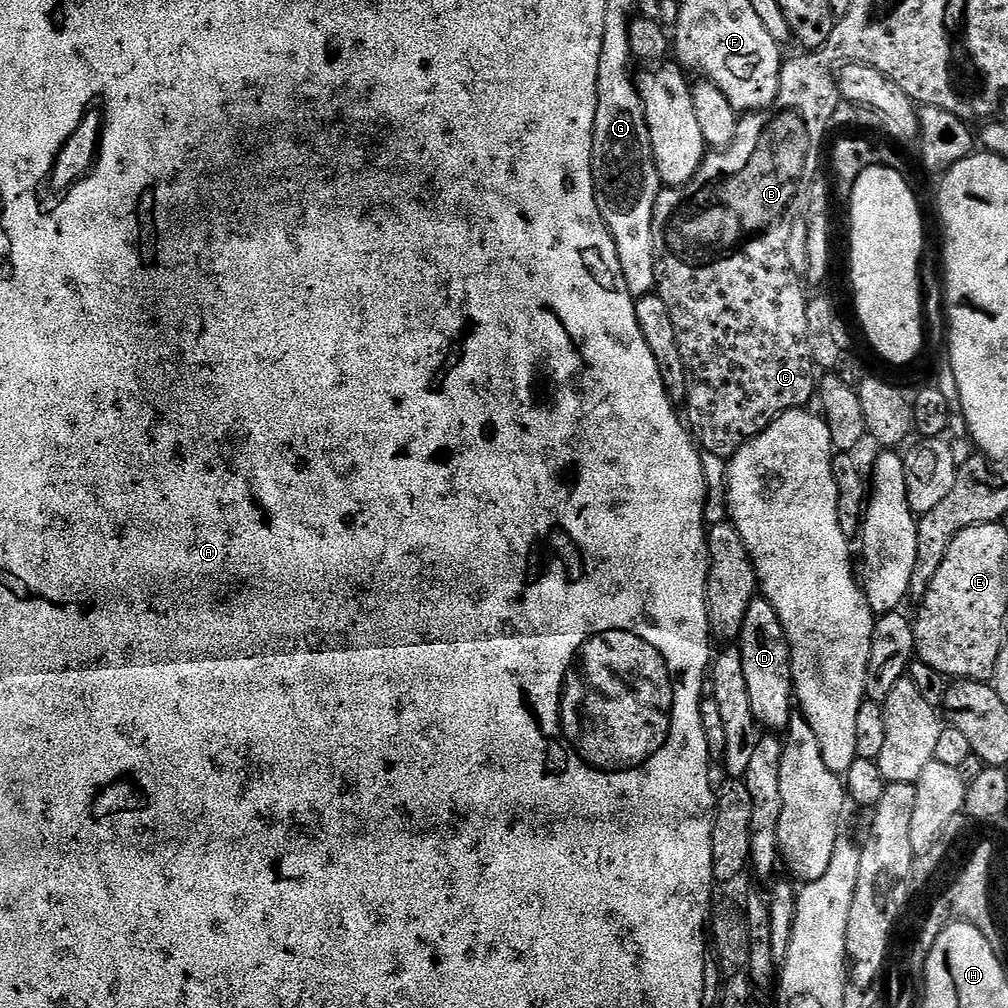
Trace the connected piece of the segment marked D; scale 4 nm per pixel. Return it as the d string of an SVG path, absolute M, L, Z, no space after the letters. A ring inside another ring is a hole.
M758 598L750 606L738 647L742 654L742 670L746 673L746 686L750 690L750 710L754 710L757 725L764 727L765 724L768 727L765 729L772 734L783 733L794 715L792 655L778 610L774 610L769 600Z

